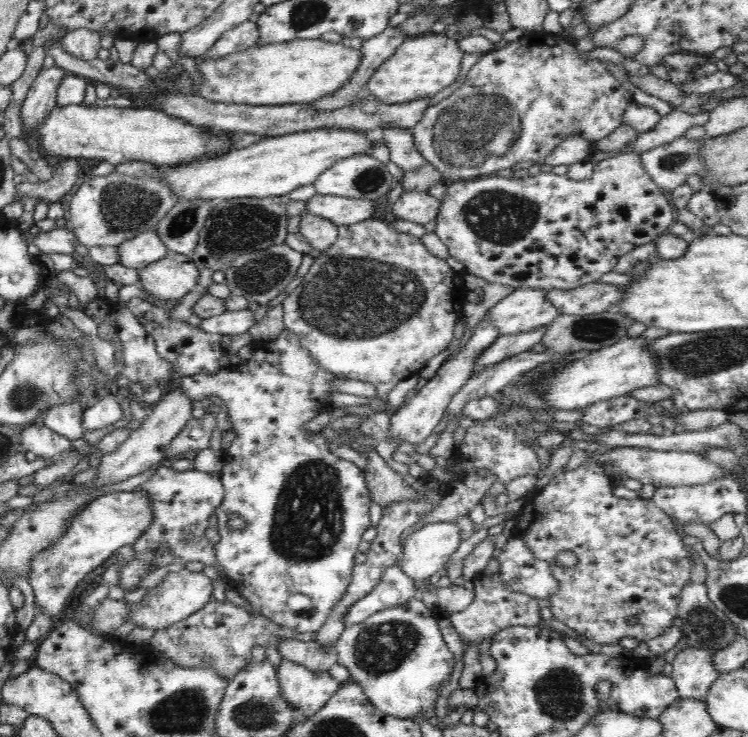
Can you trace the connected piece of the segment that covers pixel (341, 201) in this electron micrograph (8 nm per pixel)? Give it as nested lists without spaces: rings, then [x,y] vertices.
[[[317,194],[305,201],[306,208],[302,215],[309,213],[312,216],[319,216],[337,226],[372,219],[374,214],[374,200]]]

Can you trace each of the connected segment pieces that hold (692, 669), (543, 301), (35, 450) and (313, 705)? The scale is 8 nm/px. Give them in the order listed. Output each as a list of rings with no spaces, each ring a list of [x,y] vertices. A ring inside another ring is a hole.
[[[687,647],[673,661],[674,679],[680,699],[702,699],[720,673],[712,665],[714,651]]]
[[[515,289],[487,312],[502,336],[514,336],[548,326],[558,315],[543,289]]]
[[[39,423],[24,426],[20,435],[20,444],[24,452],[50,459],[58,453],[74,449],[71,441]]]
[[[286,659],[278,669],[282,698],[299,710],[305,718],[316,714],[342,686],[328,671],[314,673],[304,666]]]

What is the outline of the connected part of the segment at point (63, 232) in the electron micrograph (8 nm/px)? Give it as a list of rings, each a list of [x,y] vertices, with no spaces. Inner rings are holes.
[[[55,227],[48,232],[40,231],[37,235],[23,232],[23,237],[26,238],[28,245],[33,244],[40,249],[41,253],[47,253],[49,256],[52,253],[71,255],[76,252],[75,244],[82,246],[73,231],[68,231],[64,227]]]

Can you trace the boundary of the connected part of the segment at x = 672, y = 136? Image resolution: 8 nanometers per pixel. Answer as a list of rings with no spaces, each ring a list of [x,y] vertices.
[[[673,106],[670,114],[662,116],[654,129],[638,134],[636,140],[628,143],[628,147],[633,147],[633,152],[637,154],[654,150],[658,146],[671,144],[674,140],[681,138],[693,126],[704,127],[709,119],[708,111],[700,112],[700,114],[688,114],[680,107]]]

